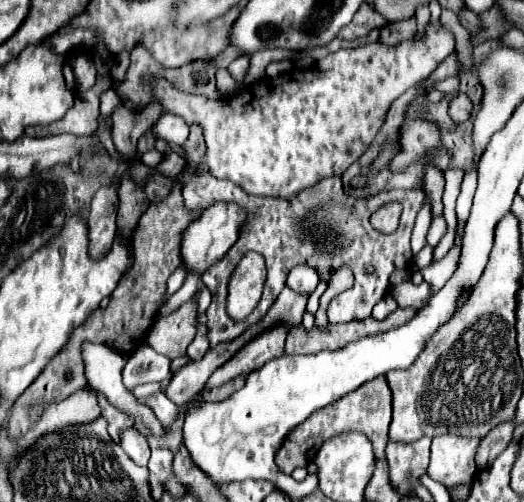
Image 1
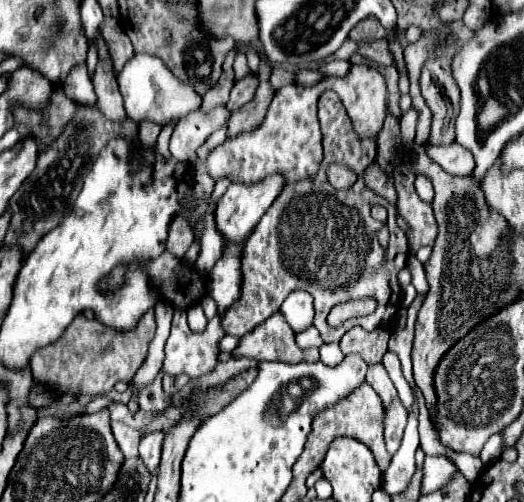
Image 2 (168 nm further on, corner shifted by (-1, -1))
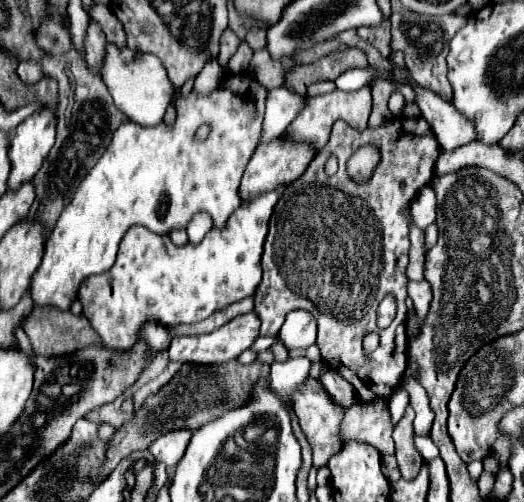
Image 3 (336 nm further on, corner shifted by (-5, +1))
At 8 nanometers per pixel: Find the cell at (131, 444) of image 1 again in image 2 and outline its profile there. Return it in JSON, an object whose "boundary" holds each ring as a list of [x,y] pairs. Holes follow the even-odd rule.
{"boundary":[[[152,432],[152,434],[146,434],[142,440],[140,440],[140,458],[144,460],[144,464],[156,472],[158,470],[158,462],[160,462],[160,448],[162,448],[162,432]]]}

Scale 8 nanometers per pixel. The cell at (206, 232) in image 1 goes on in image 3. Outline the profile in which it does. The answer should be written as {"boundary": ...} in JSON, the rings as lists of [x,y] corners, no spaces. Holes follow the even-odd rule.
{"boundary":[[[272,140],[268,144],[258,146],[246,166],[246,172],[244,172],[242,184],[240,184],[240,196],[242,196],[244,204],[260,194],[274,192],[280,186],[288,186],[290,182],[298,180],[314,156],[316,156],[314,148],[308,148],[306,144],[278,144],[278,140]]]}

